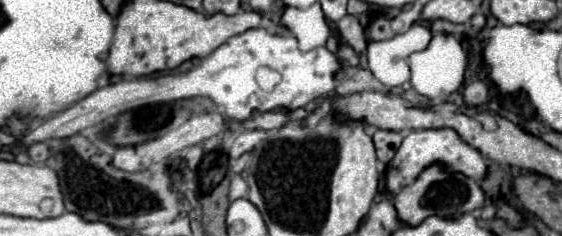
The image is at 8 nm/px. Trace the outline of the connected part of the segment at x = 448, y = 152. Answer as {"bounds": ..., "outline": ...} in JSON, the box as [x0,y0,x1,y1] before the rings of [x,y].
{"bounds":[385,128,487,194],"outline":[[[441,128],[441,130],[413,130],[409,132],[399,150],[395,152],[393,160],[389,162],[387,166],[387,174],[385,174],[385,180],[387,180],[387,190],[391,194],[397,194],[403,186],[409,186],[417,180],[417,176],[429,168],[431,164],[441,164],[447,172],[461,172],[473,180],[483,180],[485,174],[487,174],[487,164],[485,164],[485,158],[475,150],[471,148],[467,142],[463,142],[455,130],[451,128]]]}

